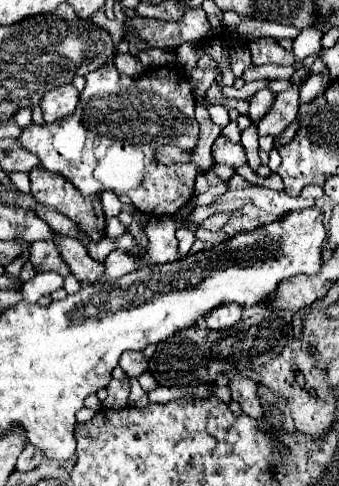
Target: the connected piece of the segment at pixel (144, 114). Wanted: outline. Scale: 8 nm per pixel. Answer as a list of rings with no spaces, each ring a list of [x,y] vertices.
[[[105,64],[103,68],[89,72],[85,80],[87,84],[79,96],[77,110],[59,122],[45,124],[45,126],[31,124],[29,128],[23,128],[21,136],[17,138],[21,148],[25,148],[27,152],[37,152],[41,168],[65,176],[85,196],[111,190],[117,196],[127,194],[133,200],[135,208],[145,214],[165,216],[165,214],[179,212],[179,208],[189,202],[193,194],[195,176],[201,174],[201,170],[195,164],[163,166],[161,162],[155,160],[155,148],[161,144],[177,144],[191,150],[199,140],[199,124],[195,120],[197,102],[195,102],[193,86],[185,76],[185,72],[181,68],[177,68],[175,72],[163,66],[153,72],[147,72],[145,76],[131,78],[119,74],[115,64]]]

